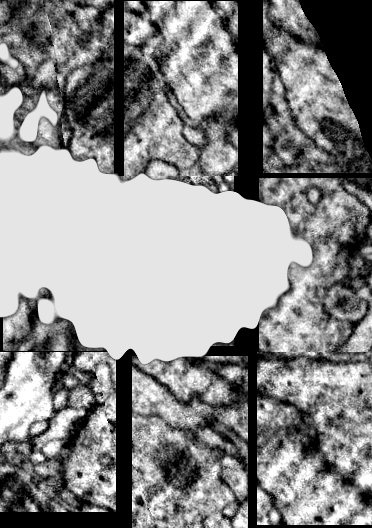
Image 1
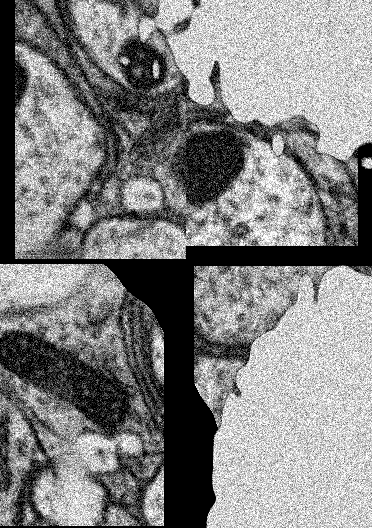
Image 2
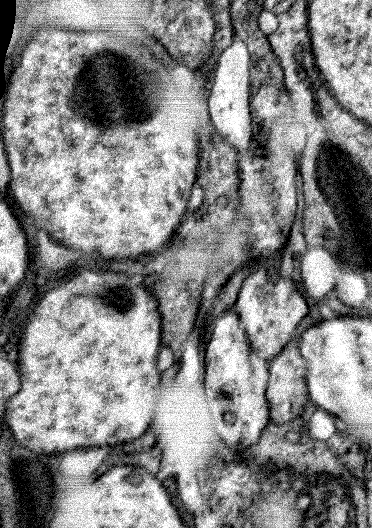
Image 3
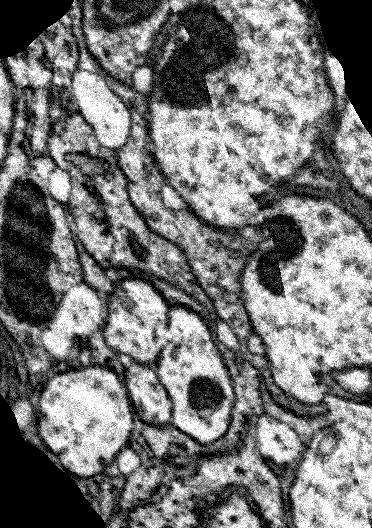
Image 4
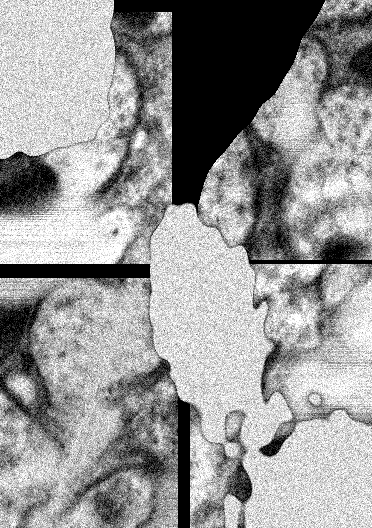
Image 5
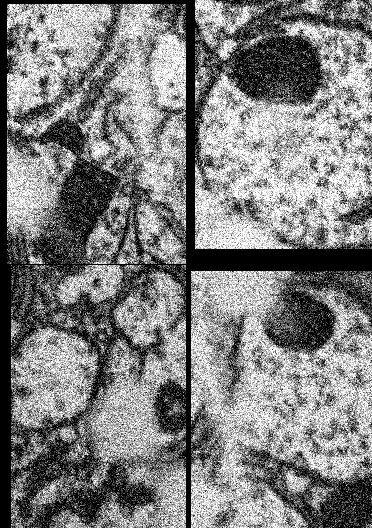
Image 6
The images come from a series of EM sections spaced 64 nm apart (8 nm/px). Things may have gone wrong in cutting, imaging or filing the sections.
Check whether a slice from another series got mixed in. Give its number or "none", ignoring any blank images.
1

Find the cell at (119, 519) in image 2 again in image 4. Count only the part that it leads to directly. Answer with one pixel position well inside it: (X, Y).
(153, 407)

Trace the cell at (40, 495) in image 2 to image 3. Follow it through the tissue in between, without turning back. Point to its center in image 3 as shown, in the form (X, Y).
(269, 308)

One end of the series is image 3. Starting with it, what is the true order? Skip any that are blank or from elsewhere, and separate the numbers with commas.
3, 5, 4, 6, 2

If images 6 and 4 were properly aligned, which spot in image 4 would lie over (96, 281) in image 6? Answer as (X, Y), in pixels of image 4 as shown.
(75, 316)

